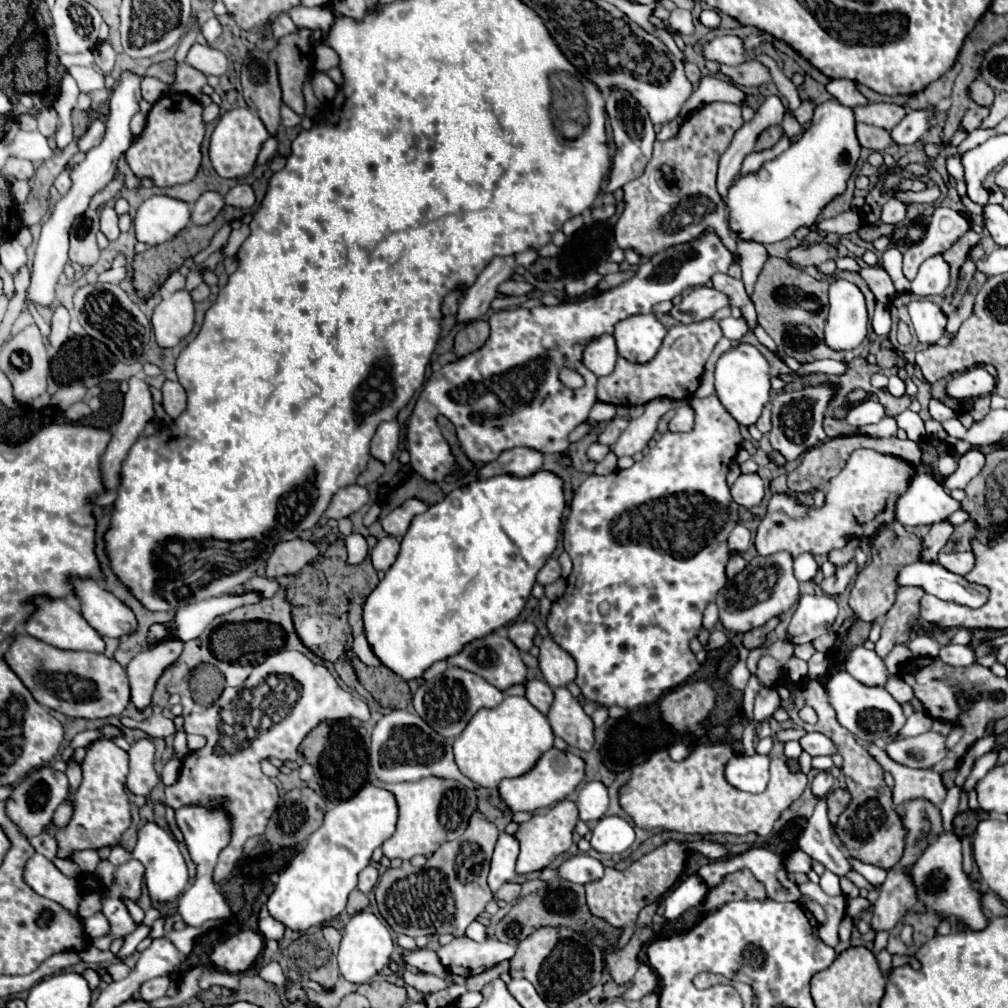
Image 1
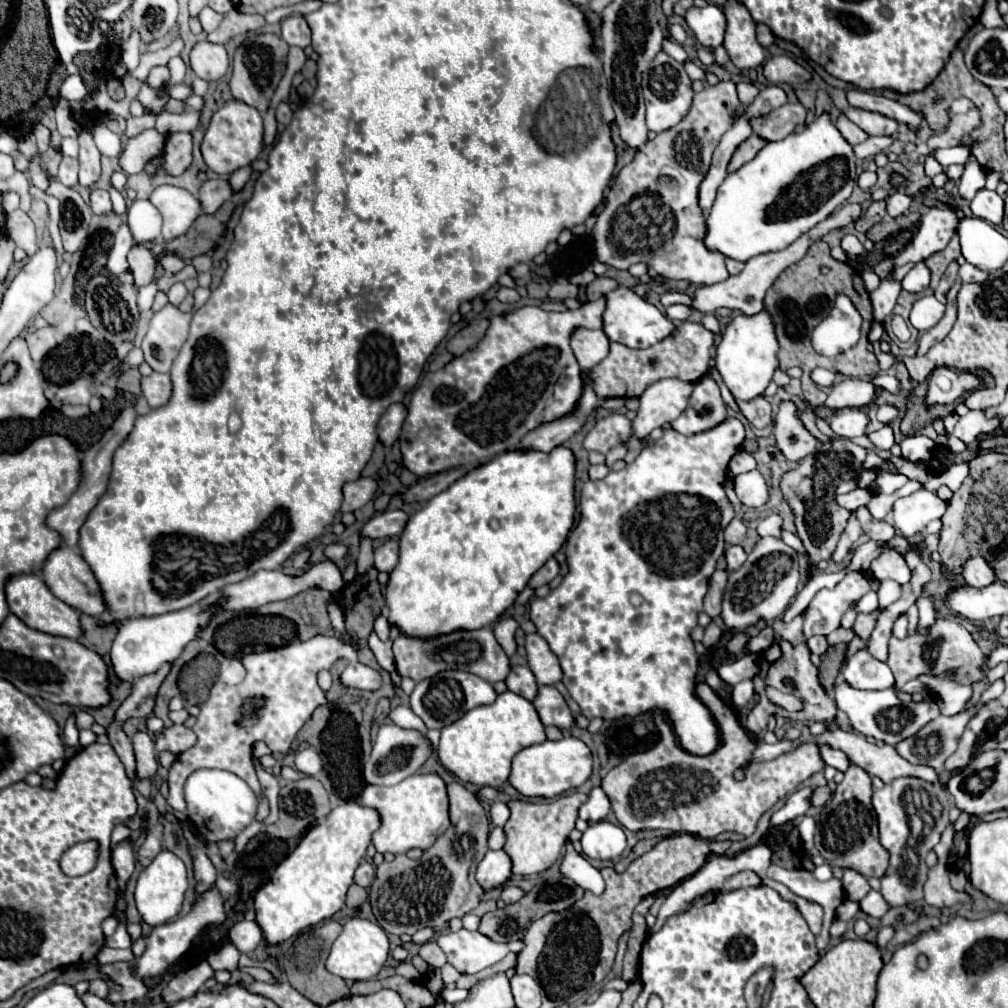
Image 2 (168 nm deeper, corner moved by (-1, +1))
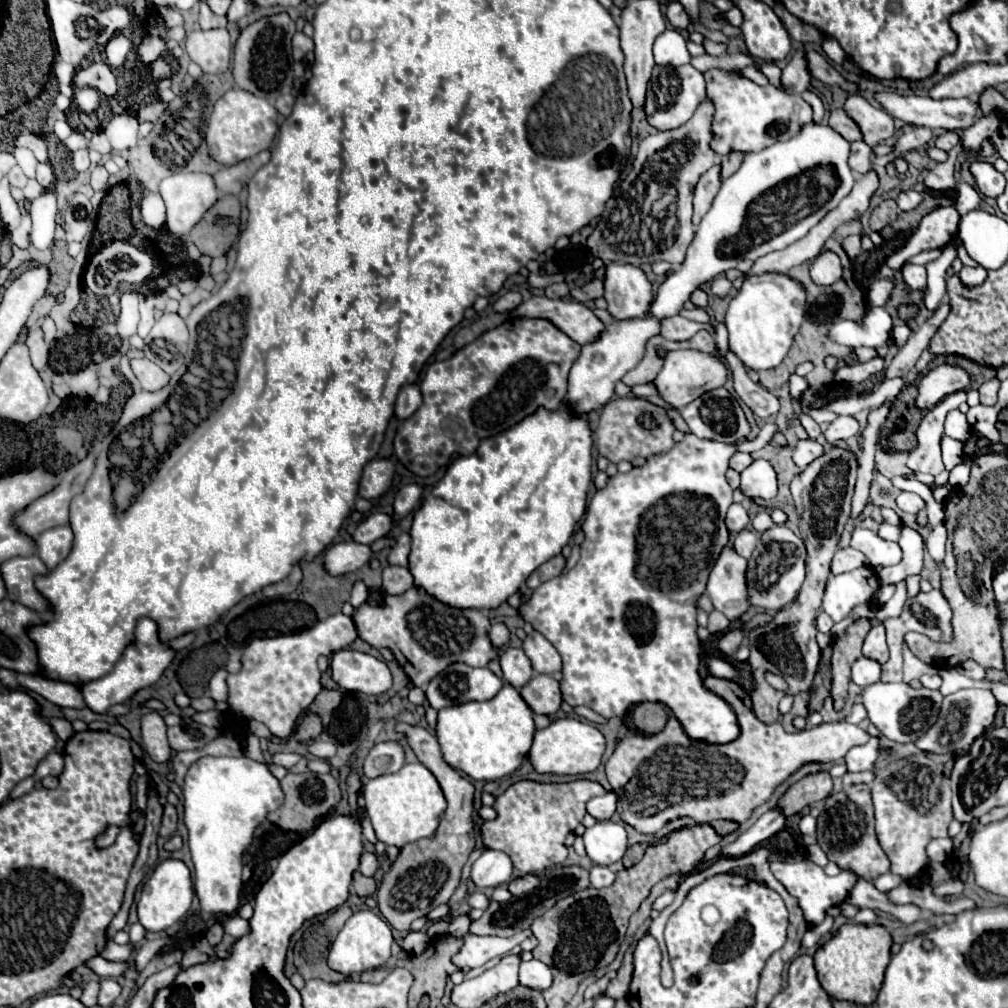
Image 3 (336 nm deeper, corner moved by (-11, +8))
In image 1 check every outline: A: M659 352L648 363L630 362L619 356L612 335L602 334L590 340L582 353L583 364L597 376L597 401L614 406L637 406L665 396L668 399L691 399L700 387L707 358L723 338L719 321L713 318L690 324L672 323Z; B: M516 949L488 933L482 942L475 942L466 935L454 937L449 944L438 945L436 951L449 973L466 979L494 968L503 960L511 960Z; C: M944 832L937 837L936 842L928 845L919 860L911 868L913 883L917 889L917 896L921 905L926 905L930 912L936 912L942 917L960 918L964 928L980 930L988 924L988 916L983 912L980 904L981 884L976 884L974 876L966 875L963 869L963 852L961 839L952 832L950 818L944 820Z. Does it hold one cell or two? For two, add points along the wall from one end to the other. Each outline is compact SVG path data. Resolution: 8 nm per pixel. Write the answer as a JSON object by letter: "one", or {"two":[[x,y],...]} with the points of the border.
{"A":{"two":[[619,356],[610,373],[597,377]]},"B":"one","C":"one"}

